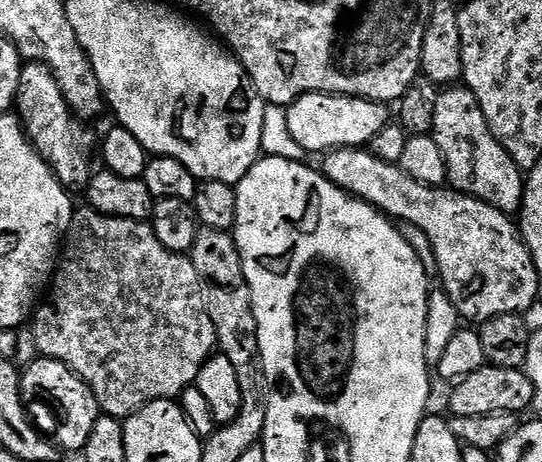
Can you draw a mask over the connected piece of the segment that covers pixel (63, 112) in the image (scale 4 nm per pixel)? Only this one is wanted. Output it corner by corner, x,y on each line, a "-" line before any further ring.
27,62
20,73
16,100
16,114
22,120
22,129
38,155
52,169
60,185
71,193
85,192
90,178
96,174
90,162
96,159
96,139
87,124
71,111
56,77
43,63

